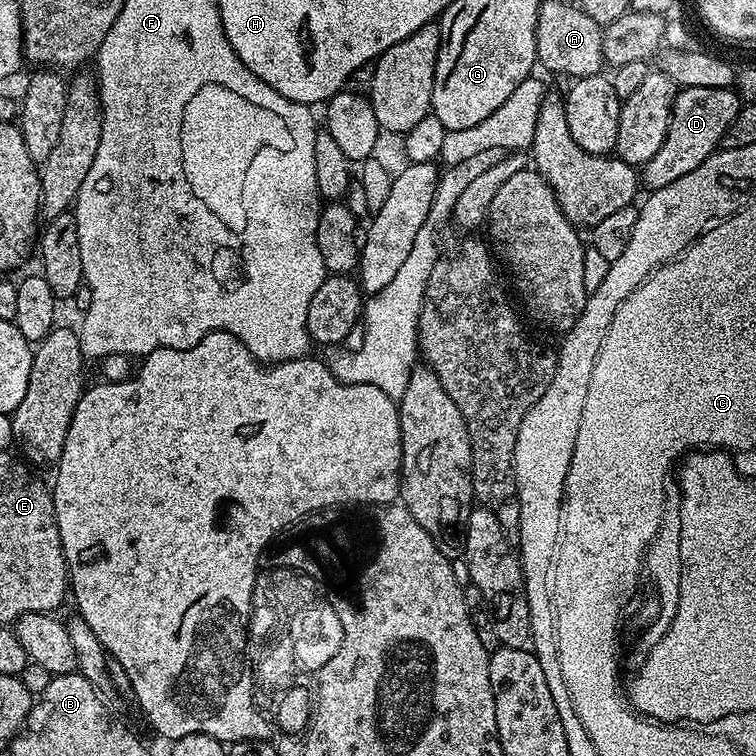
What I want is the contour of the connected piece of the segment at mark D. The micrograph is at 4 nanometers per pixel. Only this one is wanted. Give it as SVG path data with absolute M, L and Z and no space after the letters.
M681 87L674 98L666 140L650 158L650 162L642 165L643 187L655 190L670 186L670 182L682 178L682 174L690 174L690 170L702 166L702 162L706 162L706 158L710 158L720 148L720 139L734 122L741 103L739 95L732 88Z

